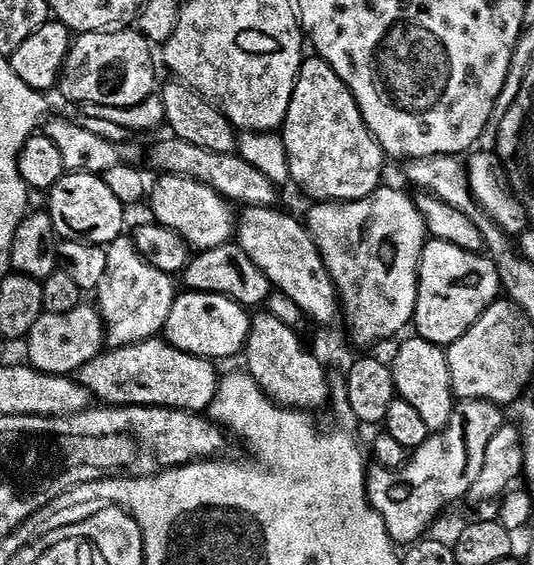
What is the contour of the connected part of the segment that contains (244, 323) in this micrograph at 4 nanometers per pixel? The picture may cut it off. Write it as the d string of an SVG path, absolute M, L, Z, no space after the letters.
M186 290L179 293L172 304L164 338L180 348L180 352L188 352L201 358L219 360L218 358L234 358L237 354L239 357L246 349L250 319L247 307L228 296Z

